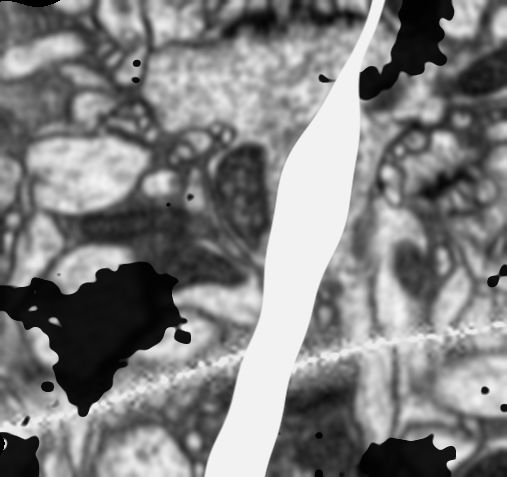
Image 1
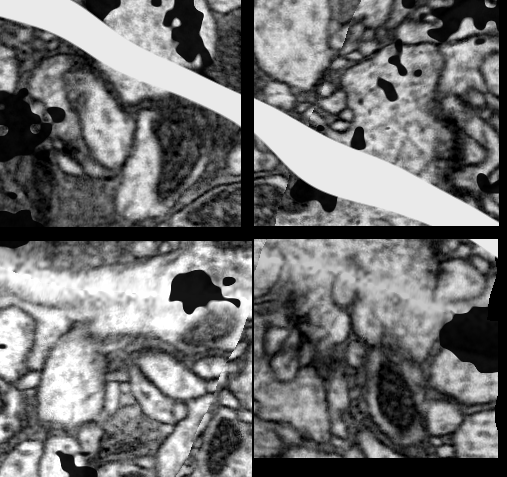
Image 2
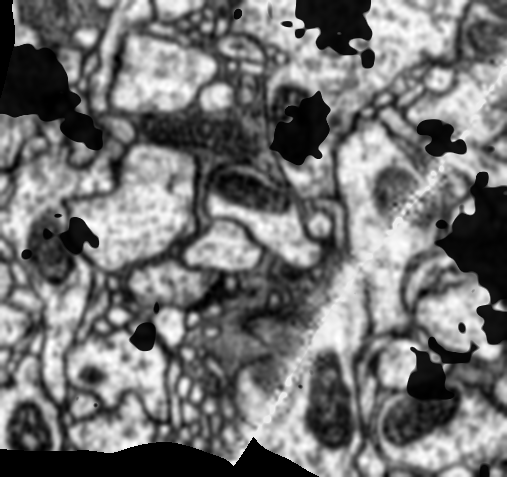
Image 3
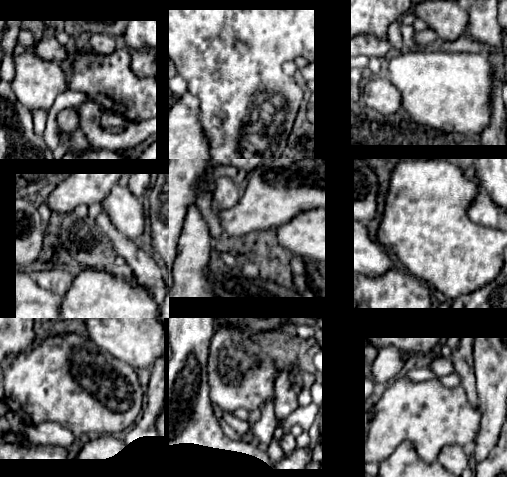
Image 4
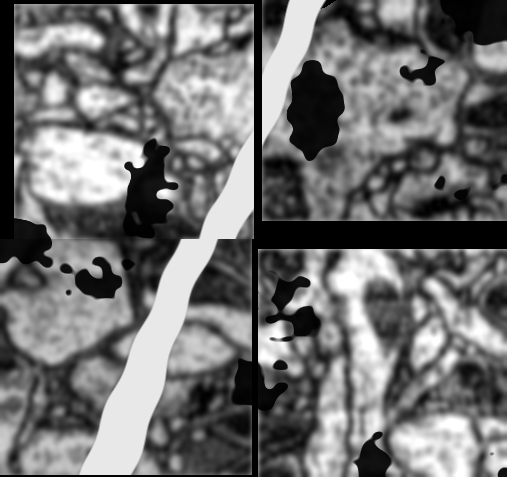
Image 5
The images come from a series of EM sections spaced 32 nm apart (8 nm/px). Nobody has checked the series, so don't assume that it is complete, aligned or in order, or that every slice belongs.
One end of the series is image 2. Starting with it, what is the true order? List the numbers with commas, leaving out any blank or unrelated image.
2, 1, 5, 4, 3

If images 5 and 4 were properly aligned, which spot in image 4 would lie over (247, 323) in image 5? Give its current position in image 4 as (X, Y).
(277, 200)

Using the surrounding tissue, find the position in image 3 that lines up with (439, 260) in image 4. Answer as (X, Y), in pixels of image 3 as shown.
(126, 239)

